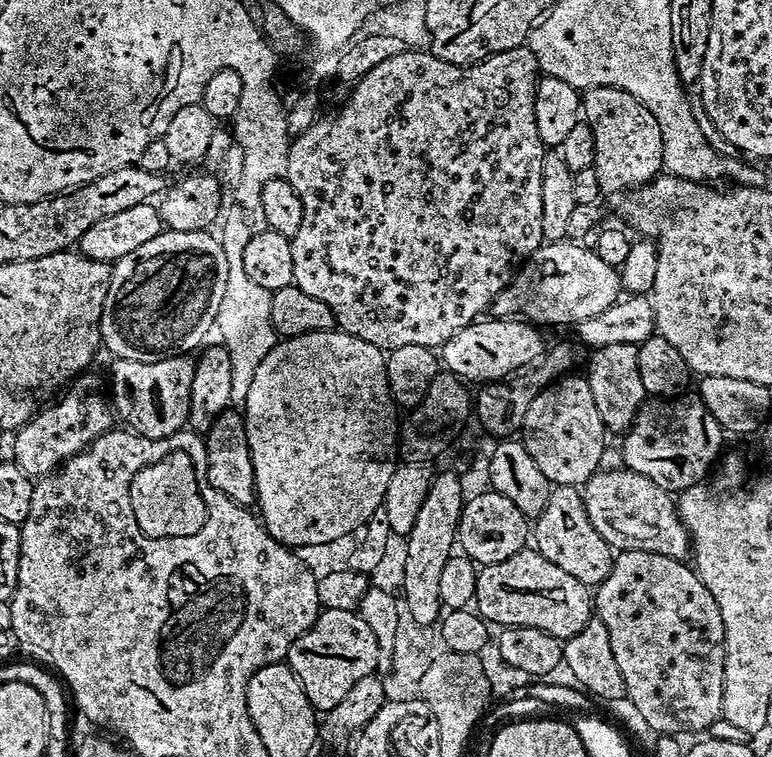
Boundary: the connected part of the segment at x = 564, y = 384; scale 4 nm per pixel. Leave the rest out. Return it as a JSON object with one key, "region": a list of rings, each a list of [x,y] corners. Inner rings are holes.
{"region":[[[568,374],[541,391],[537,391],[526,410],[522,439],[538,470],[553,485],[582,486],[594,473],[601,471],[600,459],[606,447],[606,429],[598,406],[590,394],[583,375]]]}

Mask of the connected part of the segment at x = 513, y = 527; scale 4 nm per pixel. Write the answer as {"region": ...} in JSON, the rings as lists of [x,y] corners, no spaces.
{"region":[[[485,490],[477,496],[469,495],[465,499],[464,509],[460,512],[460,525],[456,527],[456,539],[459,551],[477,565],[493,564],[510,558],[510,554],[525,547],[529,536],[529,521],[522,510],[518,510],[514,502],[510,502],[510,498]]]}

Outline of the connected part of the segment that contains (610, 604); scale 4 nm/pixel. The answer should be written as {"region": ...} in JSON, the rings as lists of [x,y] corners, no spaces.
{"region":[[[620,552],[612,561],[610,574],[595,589],[594,612],[606,626],[610,633],[610,647],[614,649],[614,658],[622,669],[622,678],[626,678],[628,687],[627,699],[632,700],[636,712],[653,728],[656,734],[681,734],[680,732],[703,733],[710,726],[710,722],[721,719],[722,716],[722,686],[724,685],[724,623],[722,622],[722,610],[706,590],[706,586],[696,575],[695,571],[684,560],[666,558],[662,554],[653,552]]]}

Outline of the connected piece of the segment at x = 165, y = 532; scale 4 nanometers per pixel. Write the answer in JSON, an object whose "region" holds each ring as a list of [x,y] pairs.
{"region":[[[184,451],[170,452],[140,468],[131,480],[130,500],[135,521],[148,537],[189,537],[205,524],[205,502],[193,460]]]}

